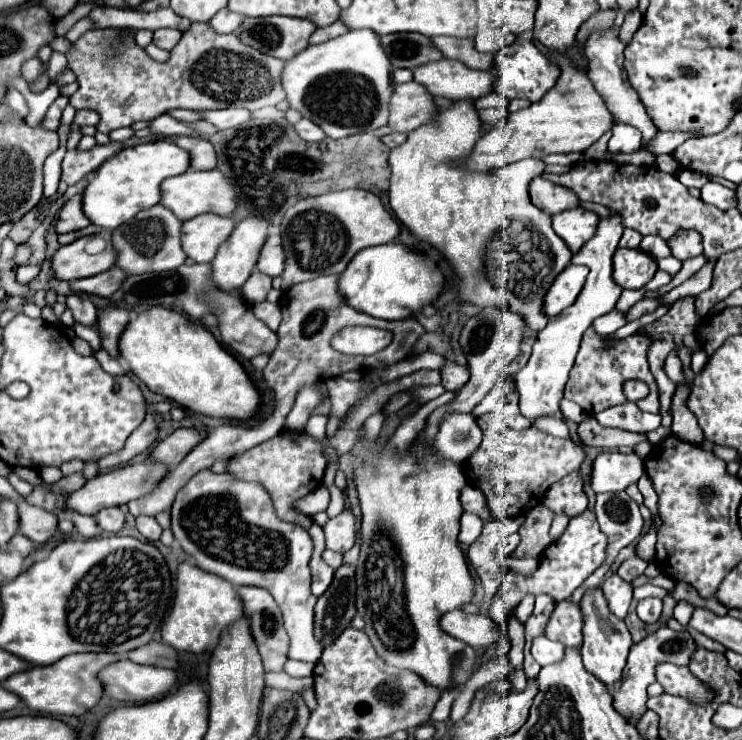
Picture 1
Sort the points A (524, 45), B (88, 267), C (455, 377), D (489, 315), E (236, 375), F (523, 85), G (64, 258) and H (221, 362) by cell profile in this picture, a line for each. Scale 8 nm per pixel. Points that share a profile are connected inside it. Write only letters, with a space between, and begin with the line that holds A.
A F
B G
C
D
E H

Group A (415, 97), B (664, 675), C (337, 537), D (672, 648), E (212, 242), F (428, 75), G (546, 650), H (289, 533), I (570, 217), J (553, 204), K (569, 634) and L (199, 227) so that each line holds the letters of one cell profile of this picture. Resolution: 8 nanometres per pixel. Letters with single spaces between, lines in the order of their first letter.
A
B
C
D
E L
F
G
H
I
J
K

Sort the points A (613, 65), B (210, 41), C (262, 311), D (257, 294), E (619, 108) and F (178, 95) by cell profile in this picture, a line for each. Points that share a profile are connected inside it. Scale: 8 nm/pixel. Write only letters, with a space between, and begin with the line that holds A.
A E
B F
C
D

